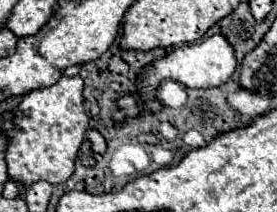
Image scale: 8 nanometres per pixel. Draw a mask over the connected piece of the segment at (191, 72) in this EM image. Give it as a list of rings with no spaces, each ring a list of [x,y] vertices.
[[[212,35],[208,39],[204,39],[202,43],[194,43],[194,45],[182,45],[176,51],[172,51],[170,55],[154,61],[142,75],[140,75],[140,83],[138,83],[138,95],[142,95],[148,101],[148,109],[150,111],[158,111],[160,103],[154,99],[154,91],[158,87],[158,83],[162,79],[174,79],[186,87],[220,87],[224,85],[230,75],[236,69],[236,57],[234,57],[234,49],[232,45],[222,37],[222,35]]]

